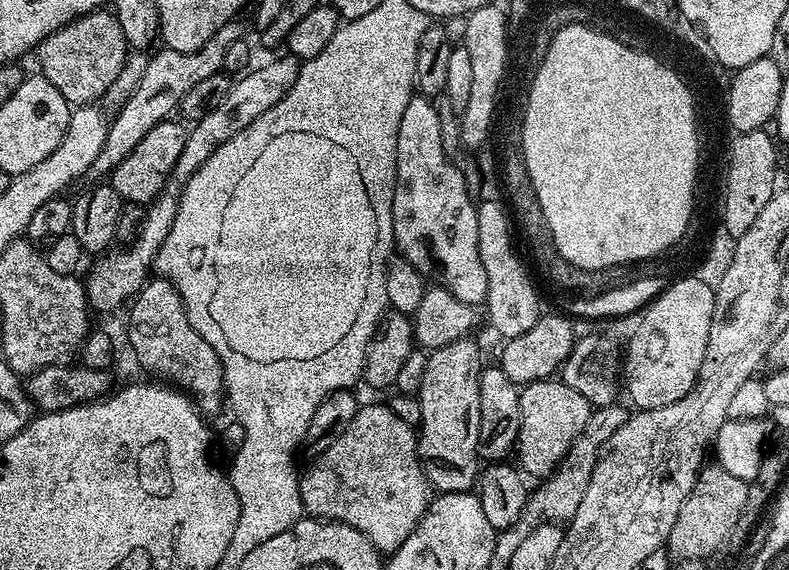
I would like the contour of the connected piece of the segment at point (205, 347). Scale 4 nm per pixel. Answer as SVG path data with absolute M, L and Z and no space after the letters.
M152 278L136 293L128 311L128 342L139 362L149 375L172 383L197 400L203 415L211 416L224 406L224 367L217 352L192 326L178 290L168 280Z

